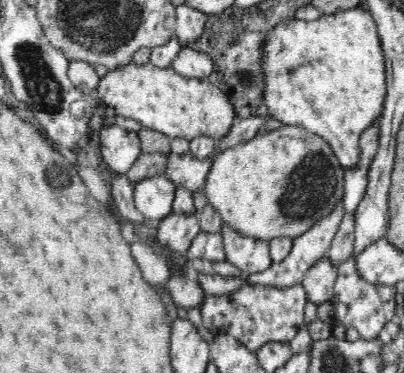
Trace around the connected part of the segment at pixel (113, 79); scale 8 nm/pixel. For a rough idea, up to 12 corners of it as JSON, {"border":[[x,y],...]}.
{"border":[[148,61],[95,98],[146,129],[220,140],[237,116],[214,84]]}

